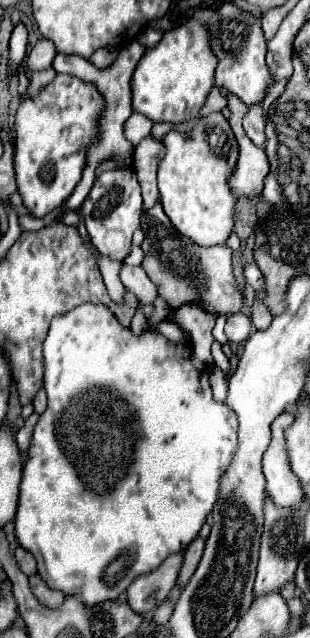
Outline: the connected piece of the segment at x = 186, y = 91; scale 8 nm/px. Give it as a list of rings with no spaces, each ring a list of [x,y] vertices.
[[[188,21],[164,33],[160,43],[148,49],[132,75],[132,109],[150,117],[152,121],[184,123],[198,117],[210,87],[214,85],[216,59],[210,51],[210,37],[206,25]]]

